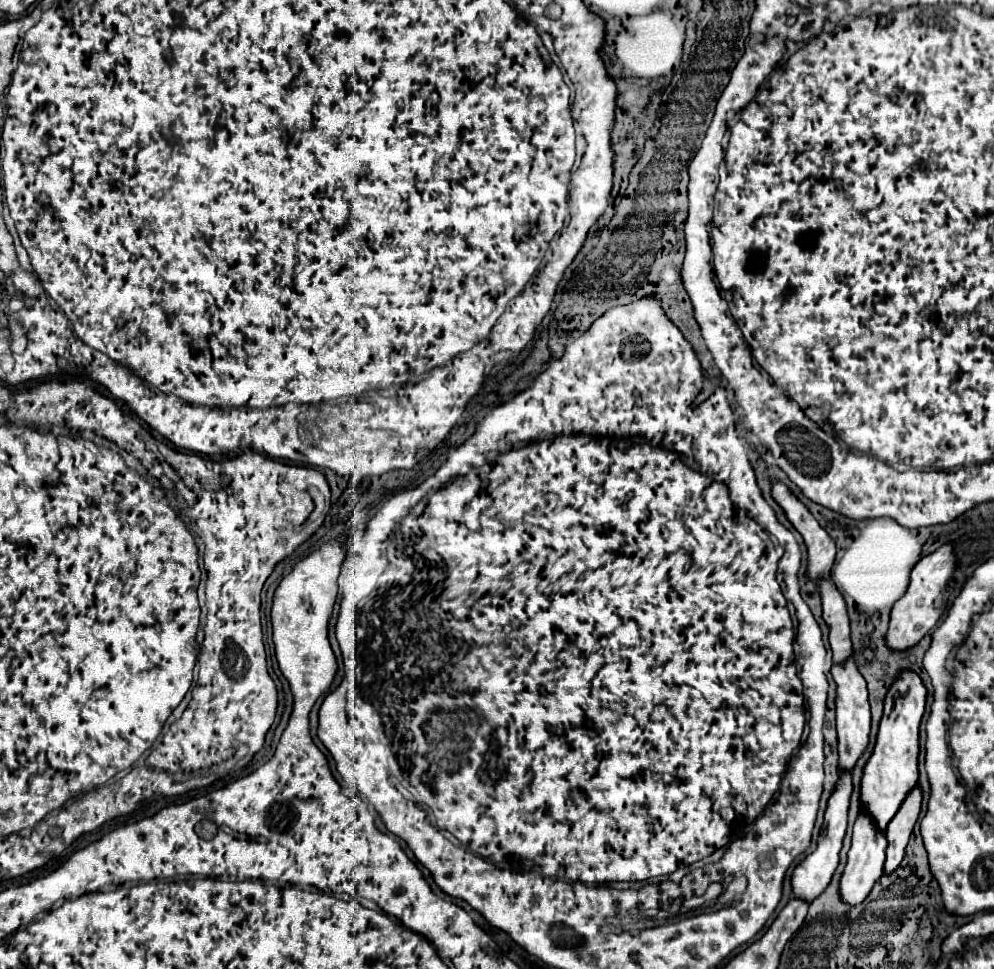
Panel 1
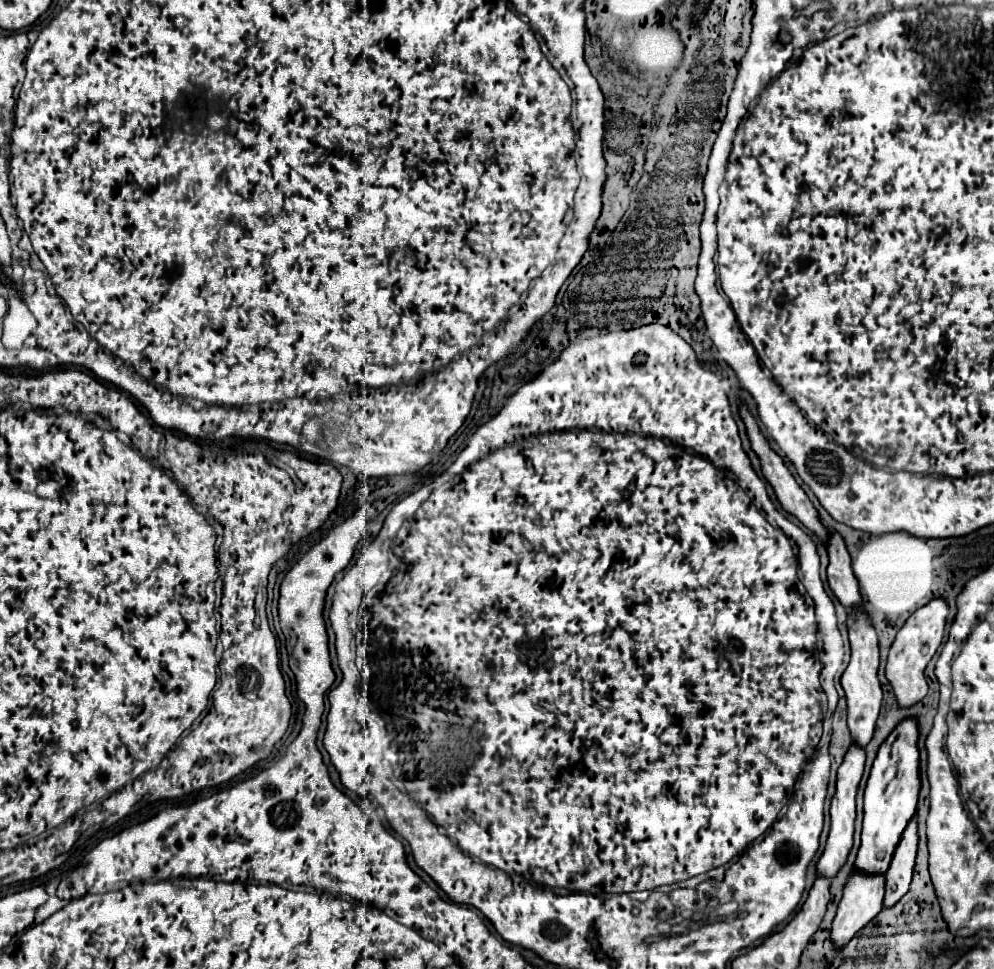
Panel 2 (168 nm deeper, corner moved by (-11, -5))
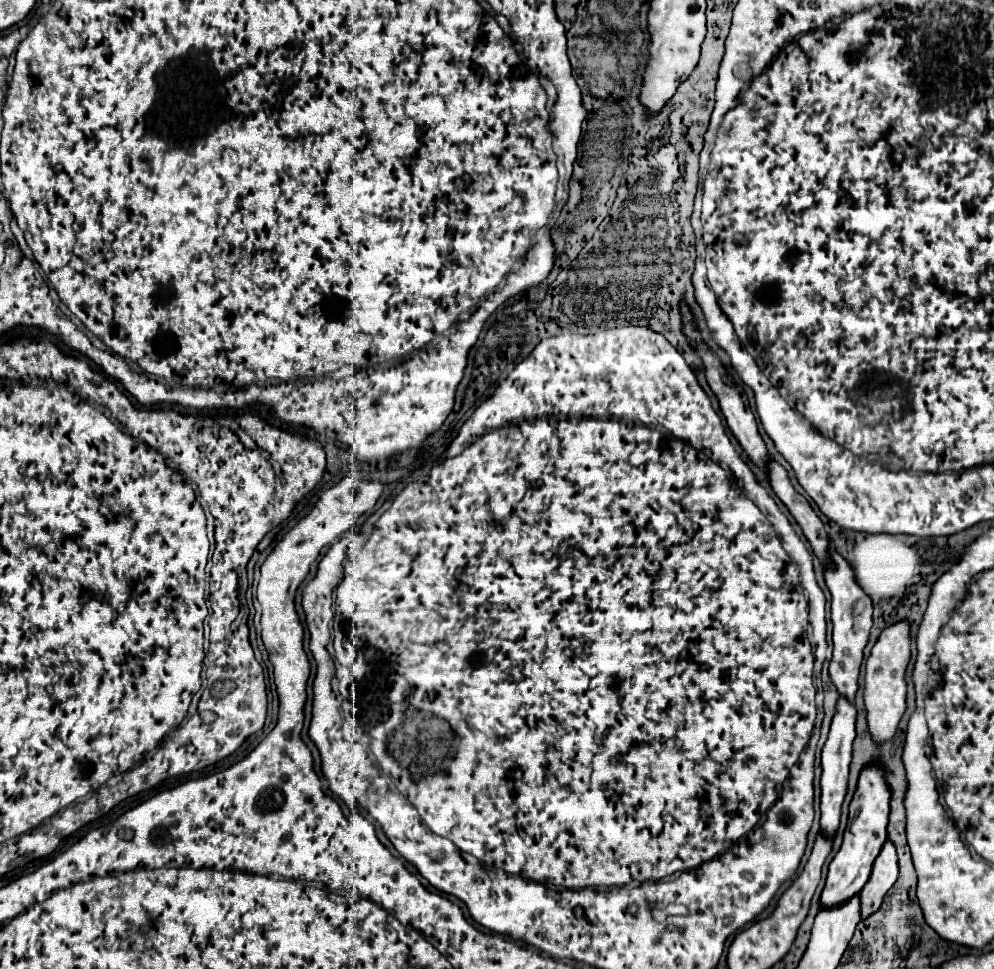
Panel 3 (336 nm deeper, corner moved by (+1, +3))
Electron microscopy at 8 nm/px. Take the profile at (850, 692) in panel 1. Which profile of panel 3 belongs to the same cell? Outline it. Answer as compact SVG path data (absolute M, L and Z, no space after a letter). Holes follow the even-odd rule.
M831 544L831 560L835 562L835 570L825 572L825 582L827 582L827 588L833 598L831 600L831 620L833 620L833 644L835 644L833 658L829 664L829 676L831 676L831 682L837 686L839 694L843 698L847 698L849 702L855 702L855 696L859 690L859 670L861 670L861 662L863 662L863 648L867 646L869 632L871 632L871 600L869 600L869 596L865 596L865 592L861 592L861 588L857 588L857 582L853 580L853 570L835 552L833 544ZM859 602L865 606L861 612L855 610L855 606Z

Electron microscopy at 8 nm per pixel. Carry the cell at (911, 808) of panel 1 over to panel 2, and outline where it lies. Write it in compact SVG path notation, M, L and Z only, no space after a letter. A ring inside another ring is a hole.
M913 818L905 828L903 838L891 860L891 866L885 874L885 900L883 900L885 908L895 906L909 892L915 854L917 854L917 818Z

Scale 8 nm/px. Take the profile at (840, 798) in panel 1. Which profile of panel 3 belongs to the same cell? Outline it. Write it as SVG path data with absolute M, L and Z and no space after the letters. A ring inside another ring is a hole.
M839 698L837 714L833 718L829 738L823 746L823 760L821 760L821 836L833 838L839 828L841 818L841 804L847 792L847 776L849 776L849 762L851 762L851 744L855 740L855 706L849 700Z

